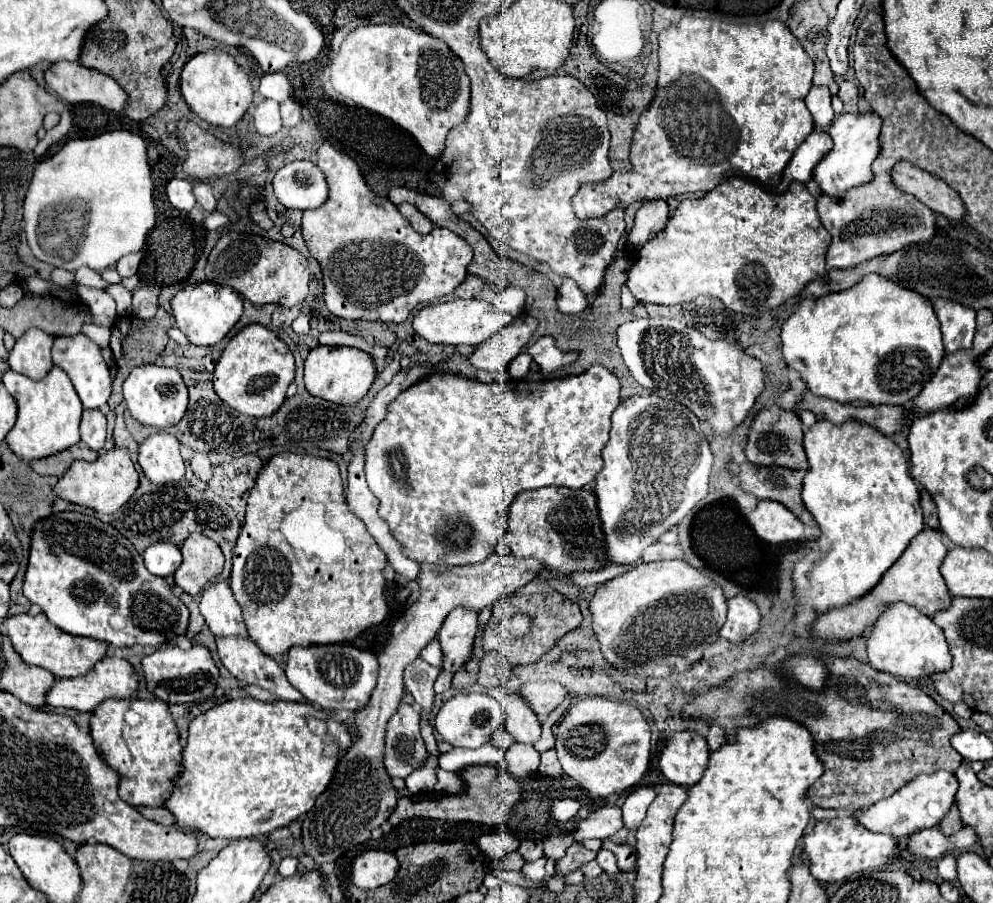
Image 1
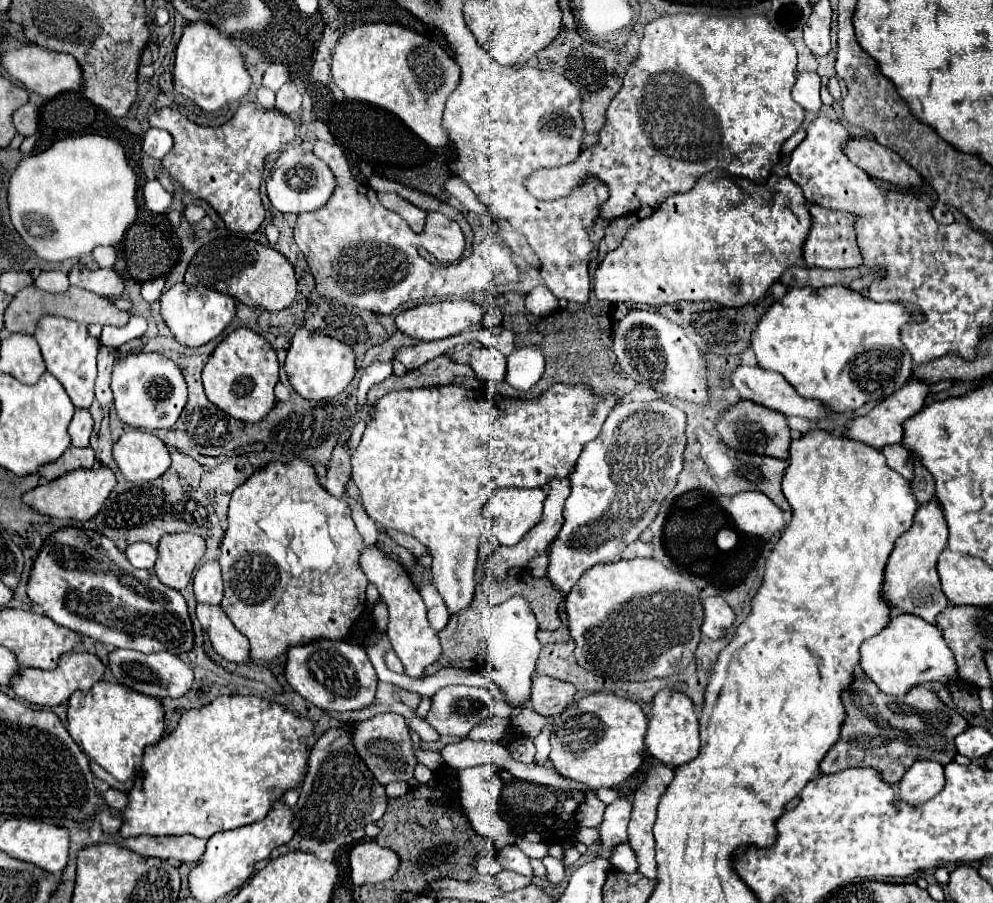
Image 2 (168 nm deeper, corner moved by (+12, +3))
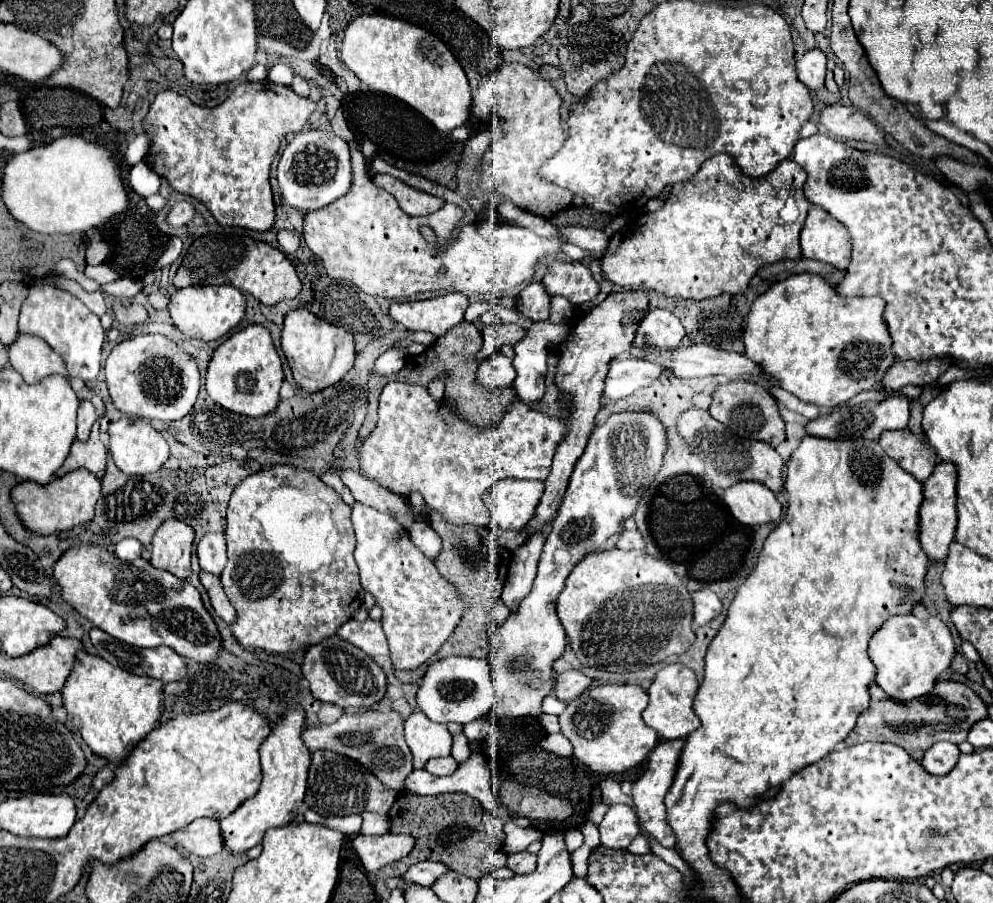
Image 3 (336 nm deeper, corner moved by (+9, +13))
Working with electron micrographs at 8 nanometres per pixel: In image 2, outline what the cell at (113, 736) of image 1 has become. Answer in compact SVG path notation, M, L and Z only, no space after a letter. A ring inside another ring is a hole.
M97 682L87 694L75 692L69 698L67 720L71 738L83 748L89 762L95 764L93 774L125 794L133 788L133 780L141 772L145 748L159 744L165 734L163 706L157 698L111 682Z

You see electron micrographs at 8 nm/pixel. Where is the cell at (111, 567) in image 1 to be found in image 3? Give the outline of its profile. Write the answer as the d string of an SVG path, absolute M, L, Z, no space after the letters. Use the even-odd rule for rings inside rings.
M82 544L80 548L68 550L64 558L60 558L54 566L54 578L58 582L60 596L70 602L80 616L88 618L94 626L104 630L106 634L114 636L116 640L128 642L136 648L158 648L168 646L182 658L194 662L210 662L216 660L222 652L222 636L202 604L200 592L184 580L154 568L150 562L138 558L134 562L120 562L112 552L96 546L96 544Z

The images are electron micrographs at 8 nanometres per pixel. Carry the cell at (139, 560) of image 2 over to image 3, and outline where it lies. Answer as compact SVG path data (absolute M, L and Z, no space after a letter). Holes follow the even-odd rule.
M124 538L114 546L114 554L118 556L118 560L122 562L132 562L136 558L140 558L142 554L142 544L134 538Z

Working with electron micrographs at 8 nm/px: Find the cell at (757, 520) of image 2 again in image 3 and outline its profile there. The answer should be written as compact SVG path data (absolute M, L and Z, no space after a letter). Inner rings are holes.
M738 482L730 488L724 490L724 502L730 508L732 516L746 526L756 526L756 524L766 524L766 522L776 522L782 516L782 504L776 500L776 494L768 490L760 482Z

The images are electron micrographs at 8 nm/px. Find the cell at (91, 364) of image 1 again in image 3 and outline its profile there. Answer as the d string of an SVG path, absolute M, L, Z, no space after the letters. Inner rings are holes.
M42 278L30 286L30 292L20 310L20 332L46 340L64 358L70 378L92 382L98 376L100 350L106 330L100 326L100 318L90 312L82 300L56 288L50 278Z

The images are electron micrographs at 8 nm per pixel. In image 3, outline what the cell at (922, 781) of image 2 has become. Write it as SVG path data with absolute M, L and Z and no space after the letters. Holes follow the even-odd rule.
M936 742L922 758L922 766L934 774L934 776L944 776L948 774L956 762L958 762L960 750L952 742Z

